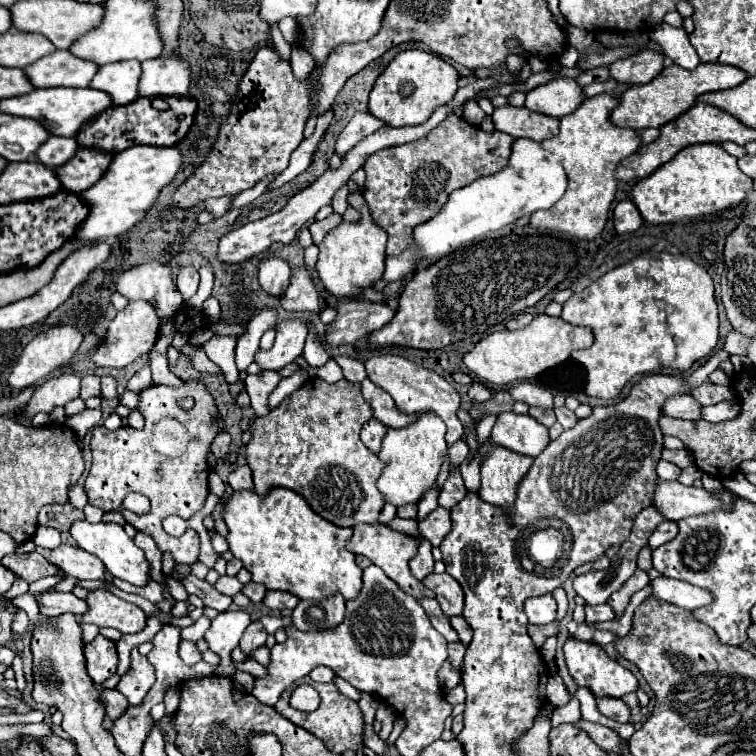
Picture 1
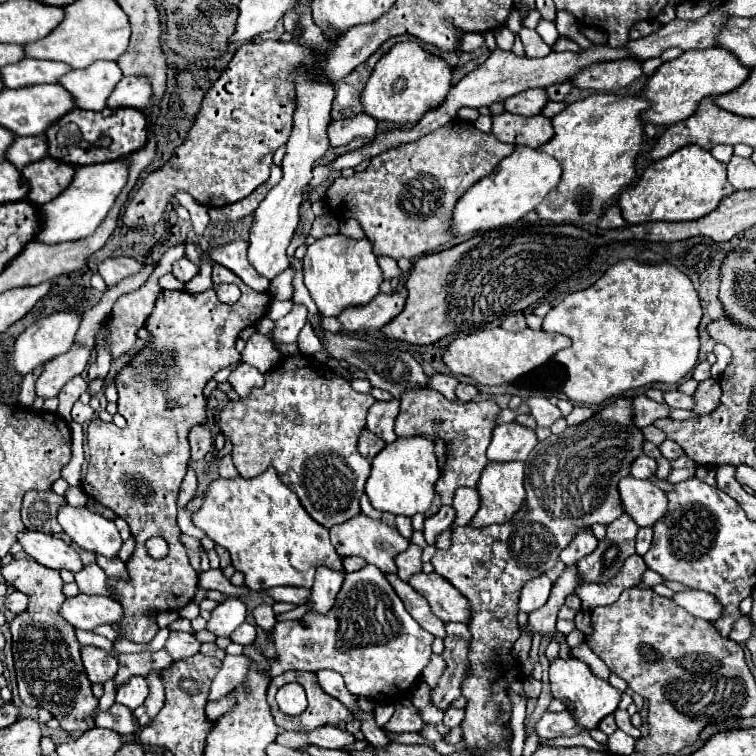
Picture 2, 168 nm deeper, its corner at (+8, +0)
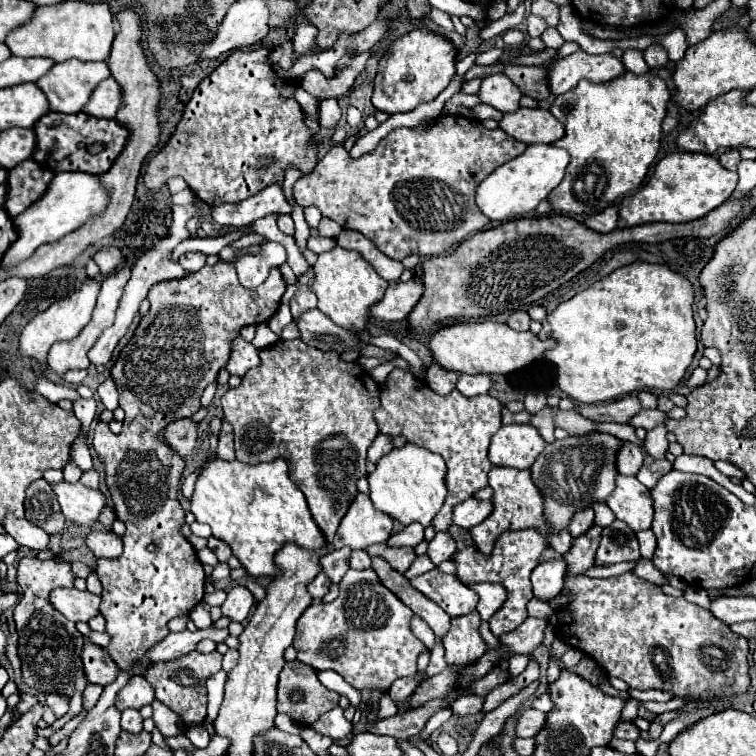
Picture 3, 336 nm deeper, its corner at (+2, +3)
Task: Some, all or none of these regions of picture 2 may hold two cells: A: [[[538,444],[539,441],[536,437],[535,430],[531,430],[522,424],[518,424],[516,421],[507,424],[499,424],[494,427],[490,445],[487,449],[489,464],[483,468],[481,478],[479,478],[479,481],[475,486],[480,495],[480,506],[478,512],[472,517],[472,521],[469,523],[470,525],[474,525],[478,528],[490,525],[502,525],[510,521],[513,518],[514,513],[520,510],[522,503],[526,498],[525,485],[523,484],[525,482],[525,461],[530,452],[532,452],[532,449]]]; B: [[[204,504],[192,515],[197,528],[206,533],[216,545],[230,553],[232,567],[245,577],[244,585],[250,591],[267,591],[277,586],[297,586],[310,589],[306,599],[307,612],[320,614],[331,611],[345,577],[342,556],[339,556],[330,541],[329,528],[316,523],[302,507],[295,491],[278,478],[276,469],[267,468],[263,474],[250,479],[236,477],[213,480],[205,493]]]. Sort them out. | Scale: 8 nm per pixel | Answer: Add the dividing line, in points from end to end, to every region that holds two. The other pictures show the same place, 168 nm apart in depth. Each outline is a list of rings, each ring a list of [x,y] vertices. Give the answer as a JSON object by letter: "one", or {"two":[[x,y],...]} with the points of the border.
{"A":{"two":[[489,461],[516,460],[524,463]]},"B":{"two":[[344,573],[330,567],[319,567],[315,571],[311,589]]}}

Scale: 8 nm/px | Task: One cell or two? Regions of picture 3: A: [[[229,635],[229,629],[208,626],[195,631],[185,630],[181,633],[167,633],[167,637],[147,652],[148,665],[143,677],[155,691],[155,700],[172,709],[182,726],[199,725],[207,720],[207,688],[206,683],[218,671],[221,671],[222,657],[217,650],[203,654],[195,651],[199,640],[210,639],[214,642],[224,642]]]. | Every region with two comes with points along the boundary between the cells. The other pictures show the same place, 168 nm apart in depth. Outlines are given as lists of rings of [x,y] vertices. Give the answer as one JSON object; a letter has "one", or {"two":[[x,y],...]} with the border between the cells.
{"A":{"two":[[194,650],[192,649],[175,659],[157,660],[148,664]]}}

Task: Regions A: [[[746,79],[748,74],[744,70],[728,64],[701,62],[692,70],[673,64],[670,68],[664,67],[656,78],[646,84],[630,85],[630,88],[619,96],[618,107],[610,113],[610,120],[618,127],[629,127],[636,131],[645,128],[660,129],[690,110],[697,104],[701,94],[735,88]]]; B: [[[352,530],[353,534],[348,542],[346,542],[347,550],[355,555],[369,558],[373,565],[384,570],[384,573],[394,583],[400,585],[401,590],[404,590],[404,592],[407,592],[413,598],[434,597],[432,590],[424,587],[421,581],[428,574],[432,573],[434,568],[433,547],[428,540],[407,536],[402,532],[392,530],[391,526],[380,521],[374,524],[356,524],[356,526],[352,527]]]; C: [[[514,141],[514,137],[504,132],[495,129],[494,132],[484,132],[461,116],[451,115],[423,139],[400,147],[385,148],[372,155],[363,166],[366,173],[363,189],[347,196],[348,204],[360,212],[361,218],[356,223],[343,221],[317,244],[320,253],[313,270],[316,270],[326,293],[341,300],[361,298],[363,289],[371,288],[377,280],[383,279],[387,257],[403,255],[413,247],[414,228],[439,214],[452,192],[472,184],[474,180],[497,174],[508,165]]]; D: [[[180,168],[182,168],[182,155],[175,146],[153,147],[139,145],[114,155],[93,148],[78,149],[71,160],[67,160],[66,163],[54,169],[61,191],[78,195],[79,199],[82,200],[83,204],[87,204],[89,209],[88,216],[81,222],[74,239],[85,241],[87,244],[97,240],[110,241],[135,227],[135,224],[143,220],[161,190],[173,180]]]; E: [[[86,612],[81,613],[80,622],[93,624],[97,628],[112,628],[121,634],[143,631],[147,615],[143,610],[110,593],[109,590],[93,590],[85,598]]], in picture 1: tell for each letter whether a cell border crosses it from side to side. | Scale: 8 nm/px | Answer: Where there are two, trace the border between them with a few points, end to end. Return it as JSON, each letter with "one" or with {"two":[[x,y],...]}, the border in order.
{"A":"one","B":{"two":[[420,539],[416,553],[408,562],[411,573],[420,580]]},"C":{"two":[[361,191],[361,196],[368,208],[371,219],[386,234],[385,254],[387,256]]},"D":{"two":[[112,155],[109,164],[100,177],[90,187],[77,194]]},"E":"one"}

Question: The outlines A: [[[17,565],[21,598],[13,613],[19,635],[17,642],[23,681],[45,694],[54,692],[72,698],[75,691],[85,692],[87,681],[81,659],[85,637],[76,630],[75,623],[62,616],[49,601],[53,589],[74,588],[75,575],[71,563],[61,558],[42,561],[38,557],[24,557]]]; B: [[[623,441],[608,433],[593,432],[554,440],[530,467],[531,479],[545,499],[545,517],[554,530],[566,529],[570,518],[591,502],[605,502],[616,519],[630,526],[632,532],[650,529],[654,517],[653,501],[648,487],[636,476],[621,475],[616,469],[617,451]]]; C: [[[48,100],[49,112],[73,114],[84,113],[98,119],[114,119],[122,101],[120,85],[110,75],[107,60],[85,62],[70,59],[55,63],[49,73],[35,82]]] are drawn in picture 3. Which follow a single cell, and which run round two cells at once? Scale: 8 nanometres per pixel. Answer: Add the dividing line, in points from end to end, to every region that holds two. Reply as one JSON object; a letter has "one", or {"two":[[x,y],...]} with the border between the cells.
{"A":"one","B":{"two":[[619,474],[614,480],[613,491],[605,499],[605,502]]},"C":{"two":[[110,76],[103,79],[92,90],[88,100],[80,110],[81,112]]}}

